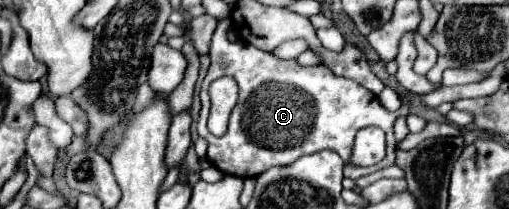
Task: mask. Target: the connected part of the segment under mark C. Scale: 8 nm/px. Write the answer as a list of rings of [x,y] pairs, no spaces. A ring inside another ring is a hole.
[[[229,19],[217,23],[211,39],[209,57],[211,67],[201,87],[201,117],[197,131],[207,139],[207,159],[225,175],[237,177],[257,177],[275,165],[291,165],[303,155],[311,155],[323,149],[331,149],[345,161],[345,177],[359,179],[363,175],[375,173],[379,169],[395,165],[395,137],[393,125],[399,117],[409,115],[409,105],[403,103],[397,111],[387,111],[373,93],[361,87],[357,81],[347,77],[337,77],[325,65],[303,67],[295,59],[277,59],[267,51],[261,51],[245,41],[231,43],[227,39]],[[219,77],[233,77],[239,85],[239,101],[231,111],[229,129],[223,137],[209,135],[209,85]],[[367,125],[377,125],[387,135],[387,155],[381,163],[373,167],[357,167],[351,163],[353,141],[359,129]]]

